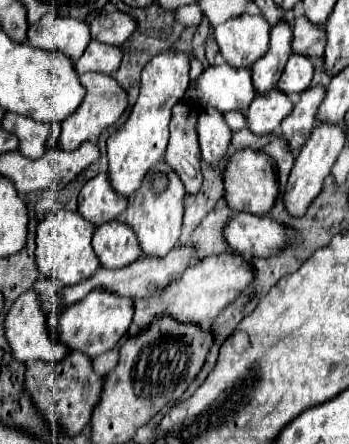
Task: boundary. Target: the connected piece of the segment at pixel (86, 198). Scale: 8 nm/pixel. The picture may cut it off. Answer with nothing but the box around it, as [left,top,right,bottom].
[77,173,127,227]

